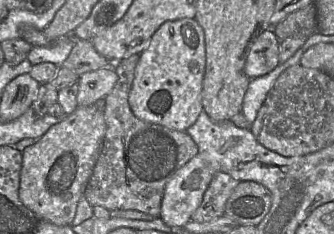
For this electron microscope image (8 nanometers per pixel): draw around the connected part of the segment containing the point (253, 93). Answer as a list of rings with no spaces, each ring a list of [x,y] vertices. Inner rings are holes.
[[[280,63],[268,74],[250,80],[243,100],[242,113],[251,125],[256,119],[269,91],[284,70],[285,64]]]

